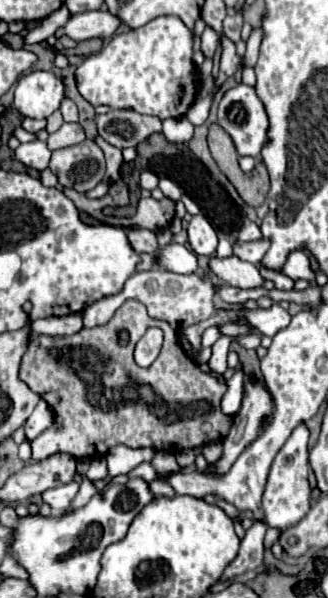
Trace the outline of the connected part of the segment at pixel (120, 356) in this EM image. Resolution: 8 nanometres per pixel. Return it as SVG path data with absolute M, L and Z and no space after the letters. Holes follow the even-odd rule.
M127 300L103 326L83 328L79 334L67 338L33 336L21 360L19 378L43 400L47 400L47 404L55 412L55 424L31 442L33 460L45 460L47 456L57 452L67 452L75 458L93 458L93 454L105 456L107 450L117 444L125 444L129 448L149 446L155 450L177 454L179 450L197 448L205 446L211 440L219 440L219 434L221 438L225 438L233 424L233 416L225 416L219 408L227 386L211 372L201 372L199 366L183 352L179 340L175 340L175 334L177 332L171 330L167 322L151 318L141 302ZM151 326L157 326L165 332L163 348L149 368L139 368L133 360L133 348ZM121 332L129 332L127 346L119 342Z

